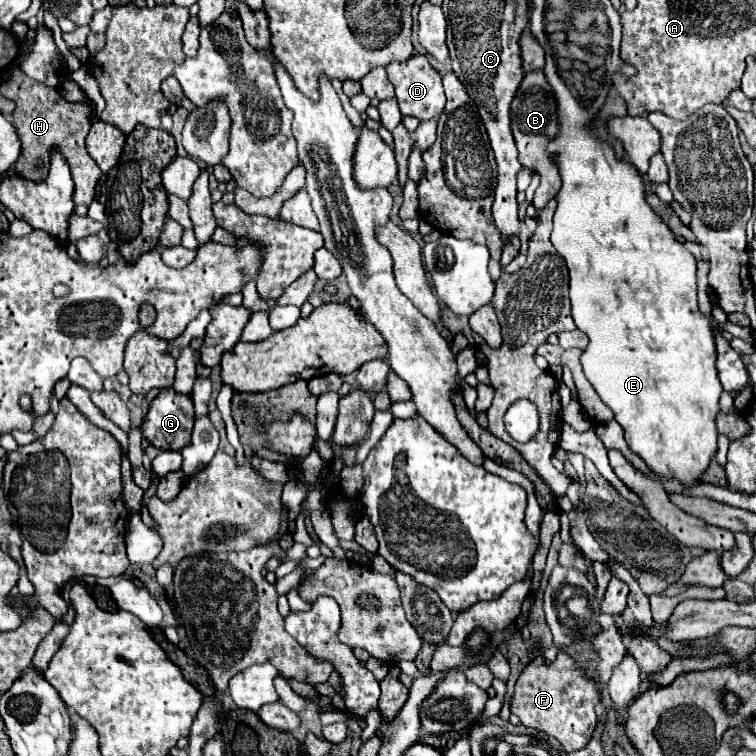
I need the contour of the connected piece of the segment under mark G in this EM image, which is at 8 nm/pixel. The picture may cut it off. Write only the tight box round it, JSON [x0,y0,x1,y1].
[142,388,194,450]

